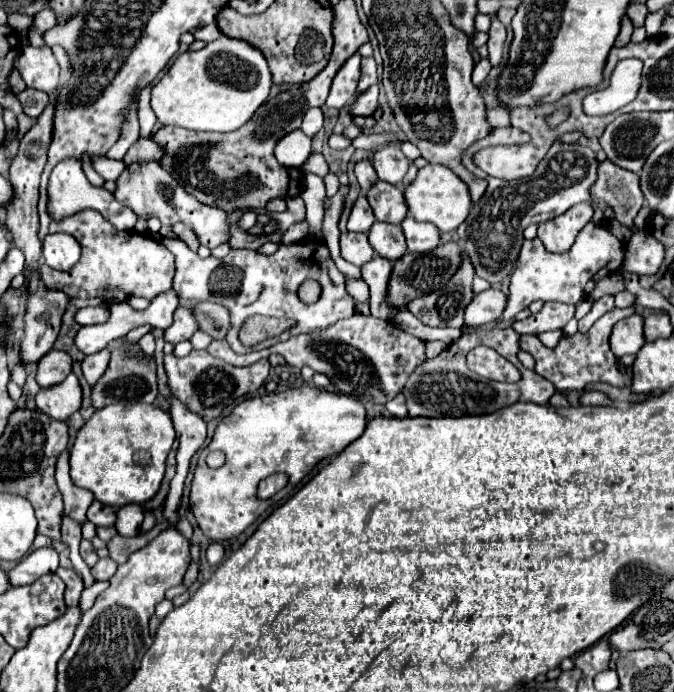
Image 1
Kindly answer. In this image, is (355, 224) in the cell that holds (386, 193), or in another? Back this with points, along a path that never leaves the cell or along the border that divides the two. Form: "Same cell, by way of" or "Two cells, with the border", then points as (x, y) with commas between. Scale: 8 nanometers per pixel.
Two cells, with the border (363, 193), (363, 195), (368, 199), (368, 204), (370, 204), (370, 208), (372, 208), (372, 210), (374, 211), (376, 221)

